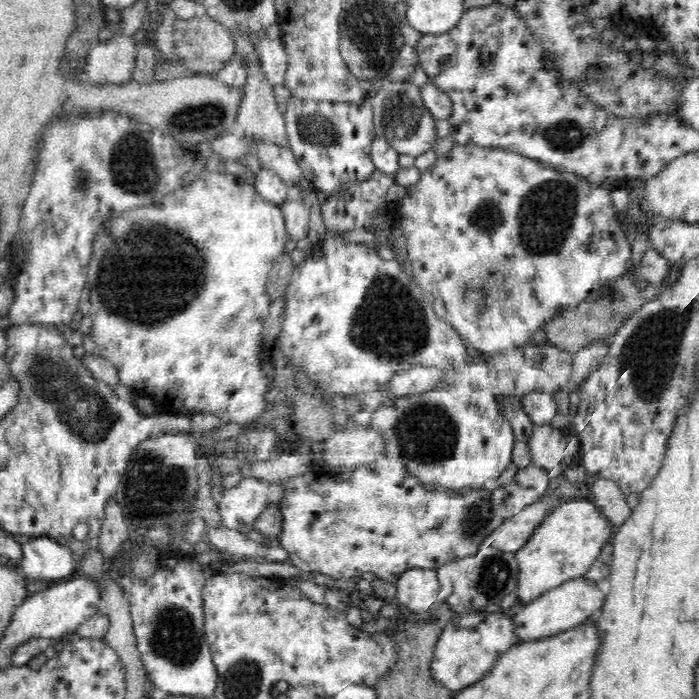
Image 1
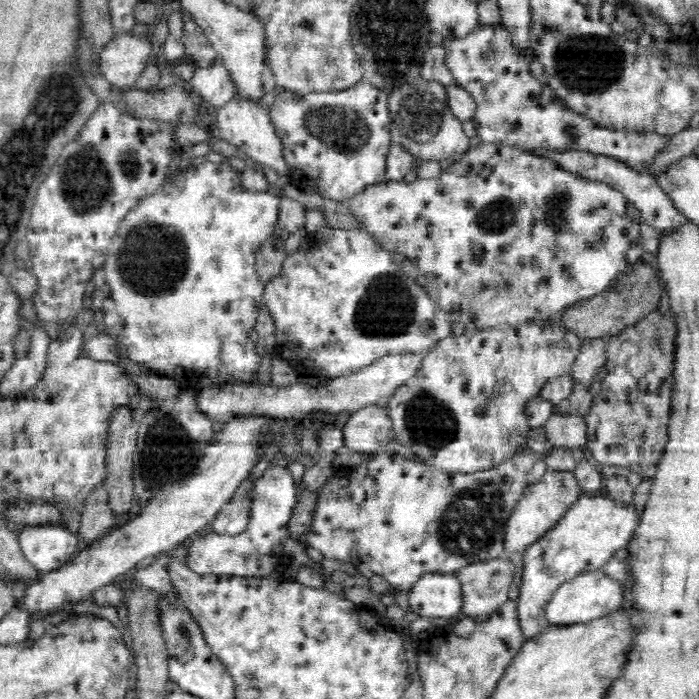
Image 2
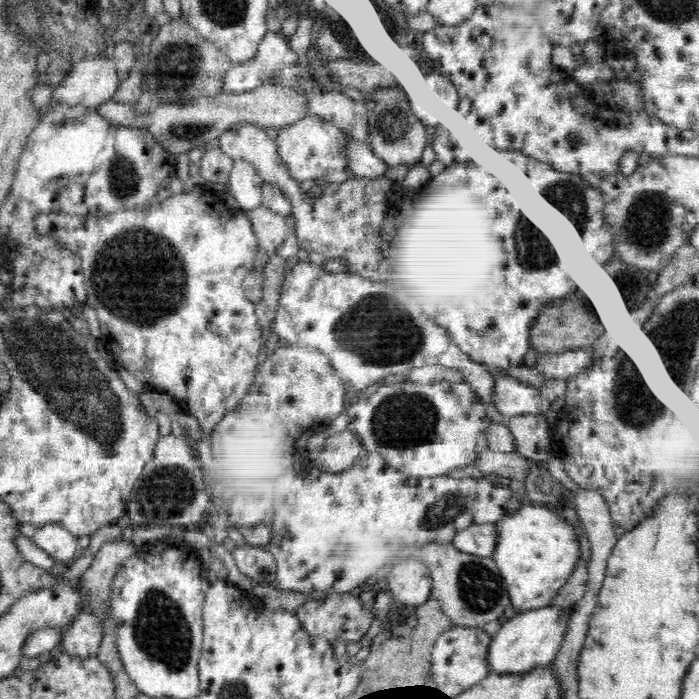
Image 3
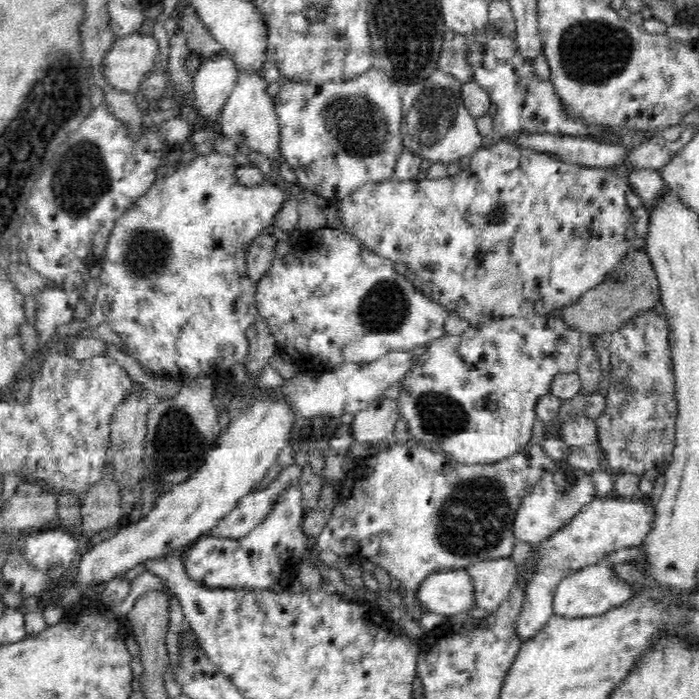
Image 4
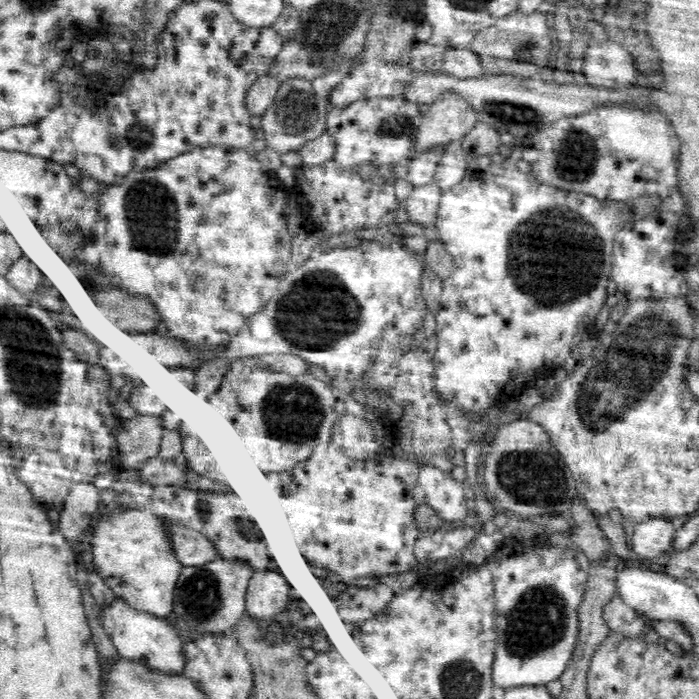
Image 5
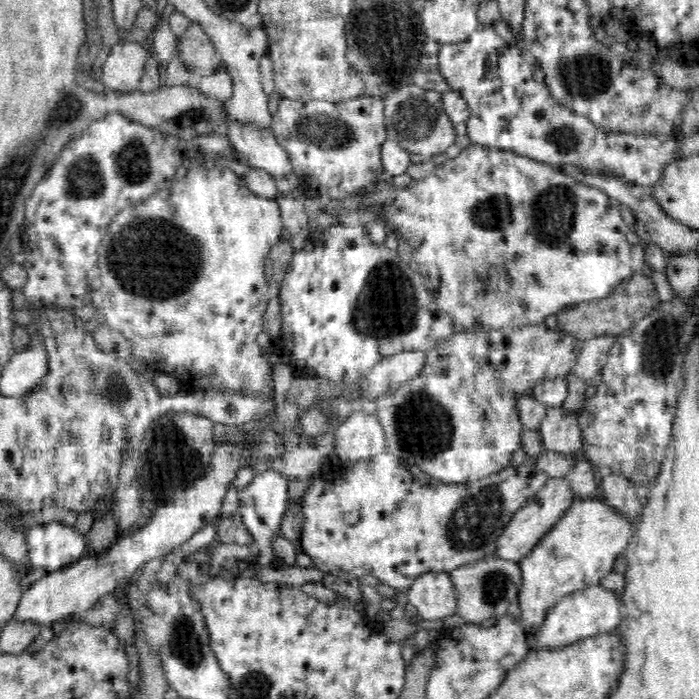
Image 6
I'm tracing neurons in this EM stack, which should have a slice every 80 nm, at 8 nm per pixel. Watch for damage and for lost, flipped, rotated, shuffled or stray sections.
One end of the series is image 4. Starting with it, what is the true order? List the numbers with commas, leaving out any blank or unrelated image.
4, 2, 6, 1, 5, 3

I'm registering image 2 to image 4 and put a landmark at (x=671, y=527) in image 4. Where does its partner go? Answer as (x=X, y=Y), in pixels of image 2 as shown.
(x=666, y=522)

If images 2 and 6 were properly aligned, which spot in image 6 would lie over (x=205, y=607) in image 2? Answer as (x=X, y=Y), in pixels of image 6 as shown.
(x=209, y=614)

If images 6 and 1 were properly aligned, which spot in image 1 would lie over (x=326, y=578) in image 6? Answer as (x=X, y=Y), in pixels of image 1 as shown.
(x=315, y=571)

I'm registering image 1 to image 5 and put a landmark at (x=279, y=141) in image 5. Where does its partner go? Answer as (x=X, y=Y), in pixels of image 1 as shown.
(x=412, y=144)

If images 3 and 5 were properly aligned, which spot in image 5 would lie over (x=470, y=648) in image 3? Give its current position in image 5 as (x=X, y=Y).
(x=210, y=660)

